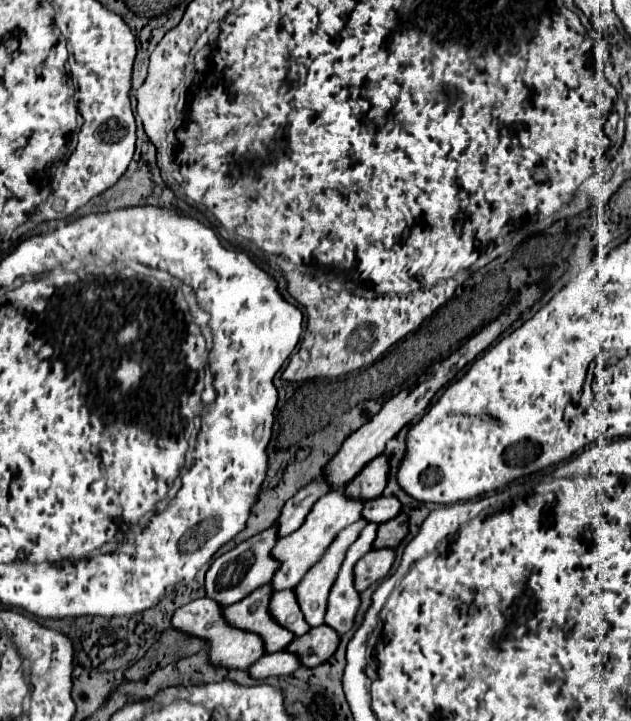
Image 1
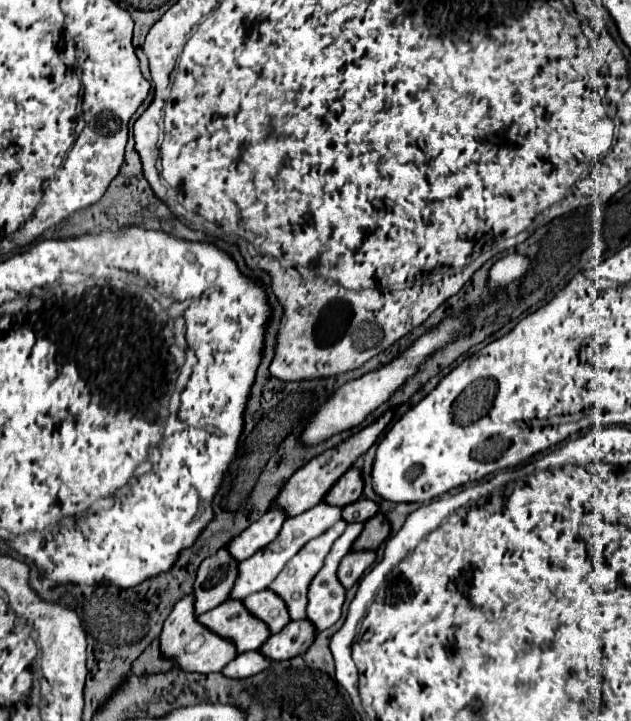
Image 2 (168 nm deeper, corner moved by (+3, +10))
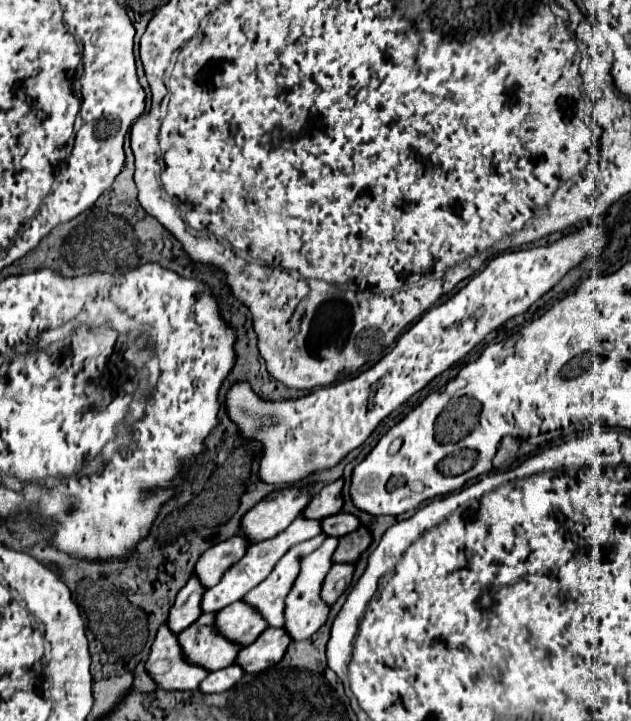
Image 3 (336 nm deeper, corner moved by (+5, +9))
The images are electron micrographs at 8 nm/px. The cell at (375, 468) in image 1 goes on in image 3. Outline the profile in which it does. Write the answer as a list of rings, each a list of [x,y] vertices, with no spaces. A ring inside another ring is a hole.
[[[344,479],[324,485],[322,491],[312,497],[312,501],[308,503],[308,507],[304,509],[302,515],[308,519],[324,519],[324,517],[340,513],[342,505],[344,505],[342,487],[344,487]]]

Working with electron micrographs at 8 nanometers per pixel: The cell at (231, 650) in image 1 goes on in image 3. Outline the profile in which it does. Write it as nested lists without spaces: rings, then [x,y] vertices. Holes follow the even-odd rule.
[[[162,623],[158,629],[146,669],[158,681],[158,687],[172,691],[192,691],[208,675],[208,669],[186,661],[178,635],[168,623]]]

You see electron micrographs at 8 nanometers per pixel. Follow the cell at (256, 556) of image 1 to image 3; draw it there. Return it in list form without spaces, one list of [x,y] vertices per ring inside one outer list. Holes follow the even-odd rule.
[[[192,575],[190,581],[178,591],[176,603],[172,605],[172,611],[168,617],[168,625],[172,625],[176,633],[184,631],[190,623],[194,623],[202,615],[200,603],[204,593],[206,593],[206,587],[200,585],[200,579],[196,575]]]

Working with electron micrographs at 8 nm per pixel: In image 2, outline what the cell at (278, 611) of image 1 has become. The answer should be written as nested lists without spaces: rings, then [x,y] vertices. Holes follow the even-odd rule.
[[[270,590],[250,594],[246,596],[246,600],[242,600],[242,604],[244,608],[248,608],[250,614],[254,614],[258,620],[262,620],[270,628],[270,634],[280,632],[290,622],[286,604]]]

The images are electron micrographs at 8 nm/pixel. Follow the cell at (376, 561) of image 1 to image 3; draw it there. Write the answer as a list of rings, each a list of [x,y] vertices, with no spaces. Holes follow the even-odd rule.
[[[334,563],[330,573],[326,575],[326,581],[322,585],[322,597],[330,605],[336,603],[336,599],[350,587],[354,575],[354,565],[352,563]]]

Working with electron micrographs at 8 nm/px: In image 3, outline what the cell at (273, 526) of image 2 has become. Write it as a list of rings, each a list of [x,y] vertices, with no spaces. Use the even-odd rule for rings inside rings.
[[[238,533],[236,537],[222,541],[218,545],[212,545],[200,557],[200,563],[196,563],[194,569],[196,575],[200,577],[200,583],[206,585],[208,589],[214,587],[224,577],[224,573],[244,557],[250,545],[252,543],[248,537],[244,537],[244,533]]]

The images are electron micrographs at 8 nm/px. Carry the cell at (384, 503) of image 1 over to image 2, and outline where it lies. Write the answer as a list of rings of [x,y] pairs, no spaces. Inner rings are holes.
[[[358,500],[342,508],[342,520],[350,522],[366,522],[378,512],[378,504],[372,500]]]

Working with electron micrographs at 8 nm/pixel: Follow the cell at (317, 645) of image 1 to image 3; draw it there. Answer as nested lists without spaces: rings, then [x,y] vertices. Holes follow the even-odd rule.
[[[270,627],[260,635],[258,641],[240,649],[236,663],[242,665],[246,673],[260,673],[270,665],[276,665],[284,657],[290,643],[292,637],[286,629]]]

